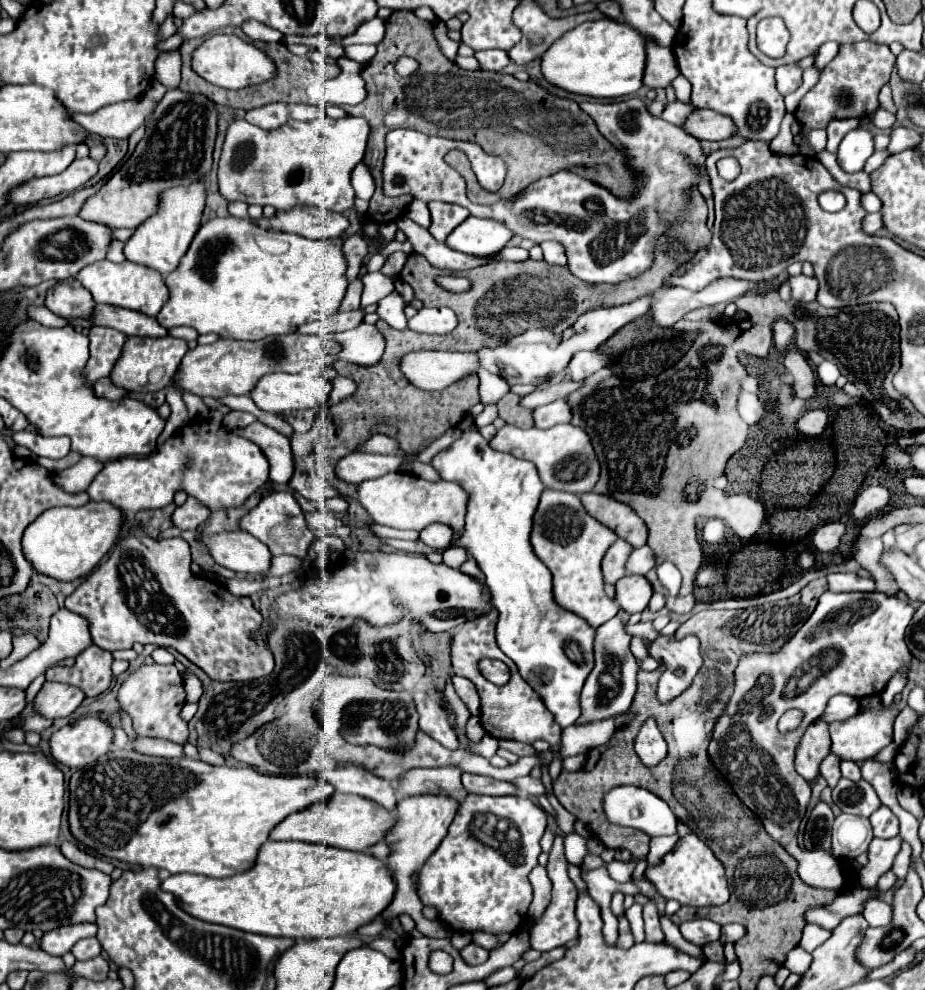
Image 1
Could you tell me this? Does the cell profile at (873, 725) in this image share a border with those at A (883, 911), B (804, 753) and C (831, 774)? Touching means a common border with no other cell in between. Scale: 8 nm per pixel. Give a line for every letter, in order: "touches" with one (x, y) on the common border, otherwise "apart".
A: apart
B: touches (830, 739)
C: touches (836, 755)

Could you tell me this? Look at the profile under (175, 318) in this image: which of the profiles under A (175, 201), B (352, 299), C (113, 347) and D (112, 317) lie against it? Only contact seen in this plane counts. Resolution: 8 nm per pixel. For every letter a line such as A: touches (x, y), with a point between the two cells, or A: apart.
A: touches (185, 252)
B: touches (342, 298)
C: apart
D: touches (159, 324)

